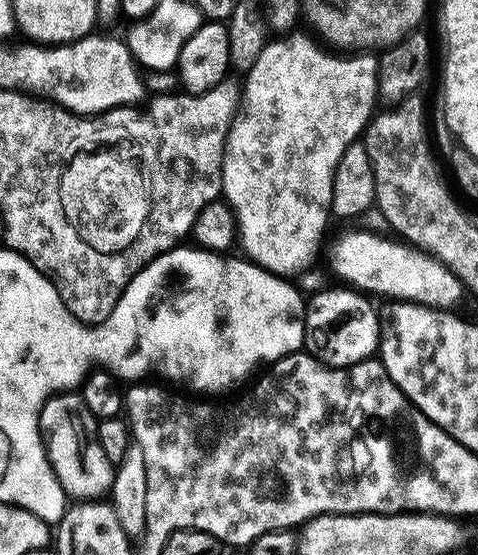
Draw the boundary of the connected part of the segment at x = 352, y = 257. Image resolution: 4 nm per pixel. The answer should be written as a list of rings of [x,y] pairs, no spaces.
[[[358,230],[341,238],[332,250],[332,262],[337,272],[348,281],[345,283],[361,292],[370,290],[374,294],[385,294],[388,300],[419,302],[421,306],[455,307],[455,302],[462,295],[459,280],[432,255],[403,241],[395,241]]]

